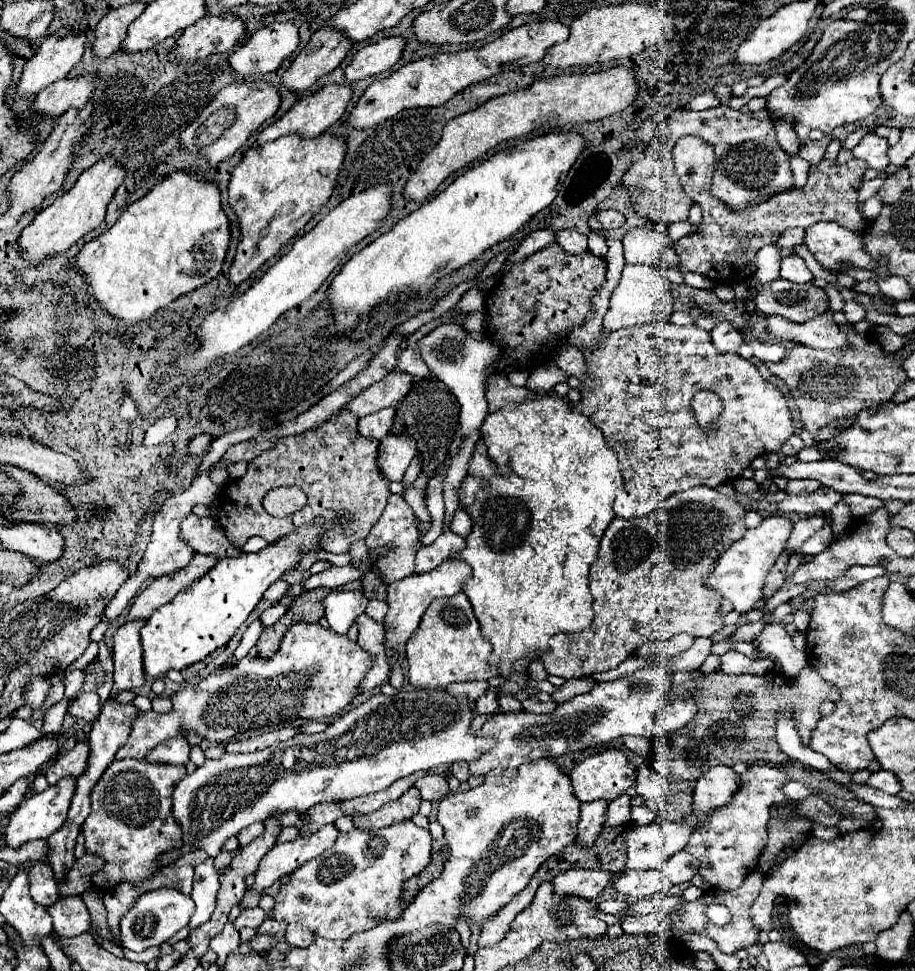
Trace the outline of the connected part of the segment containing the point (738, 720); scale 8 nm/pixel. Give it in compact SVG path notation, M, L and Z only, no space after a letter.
M807 664L790 686L782 684L780 678L774 676L730 676L722 672L714 672L700 680L692 680L684 674L674 676L672 696L692 696L698 702L698 712L692 722L688 722L682 730L666 734L666 742L654 742L654 760L668 768L670 790L666 796L658 800L648 800L646 804L656 808L658 812L668 812L668 822L682 820L692 806L692 790L702 776L702 772L712 766L724 764L734 766L738 762L754 762L754 760L770 760L784 762L786 756L778 752L778 744L774 740L776 720L782 710L792 712L792 720L800 738L808 744L810 732L814 724L820 720L822 700L838 700L838 688L824 682L820 674Z

